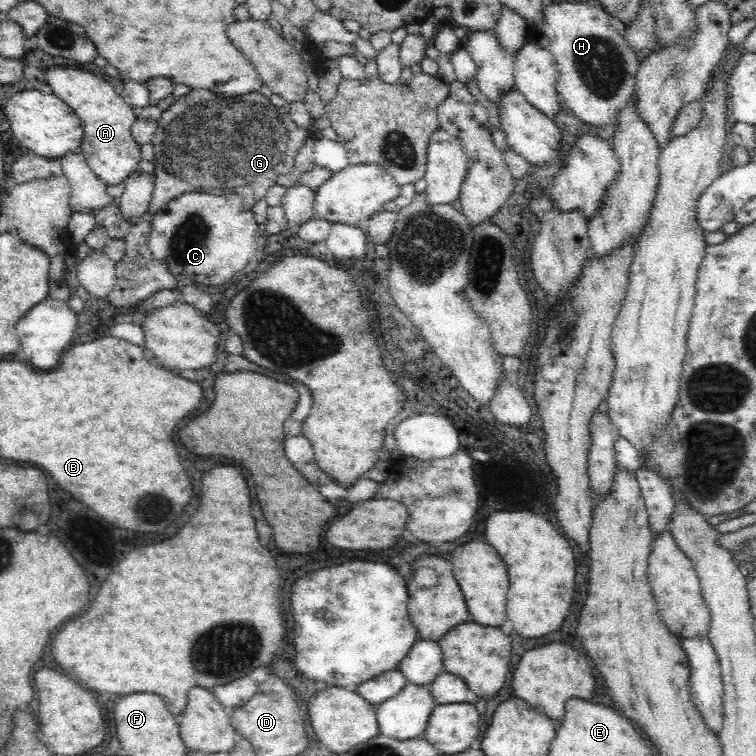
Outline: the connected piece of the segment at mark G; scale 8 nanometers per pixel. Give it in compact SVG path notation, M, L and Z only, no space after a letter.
M192 88L186 95L176 98L174 103L170 105L170 108L161 113L157 129L154 130L153 140L150 142L153 147L154 155L151 160L154 188L146 212L153 215L168 201L174 200L182 193L187 192L209 193L214 196L238 195L242 199L242 208L250 210L255 202L264 198L266 192L273 184L277 183L277 179L281 175L284 175L293 169L298 148L303 146L303 143L308 137L308 130L298 127L298 125L290 119L288 114L281 115L279 108L274 107L274 105L270 103L270 99L262 95L259 91L240 96L226 96L220 95L218 92L207 91L204 88Z

